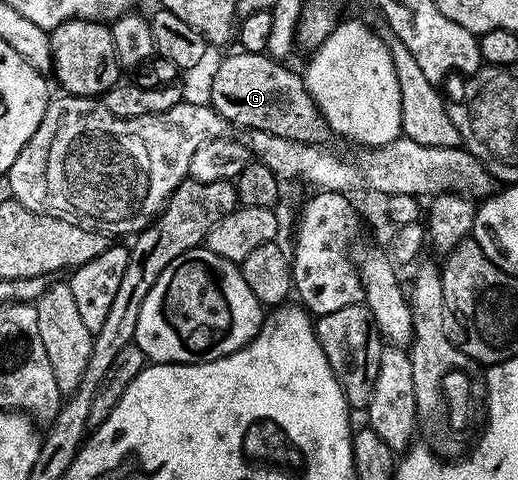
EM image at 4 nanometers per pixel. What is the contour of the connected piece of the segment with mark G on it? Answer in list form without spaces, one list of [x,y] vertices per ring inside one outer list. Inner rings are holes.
[[[236,52],[217,66],[210,84],[209,103],[231,125],[276,134],[290,141],[323,145],[330,138],[326,120],[308,94],[305,79],[286,66],[263,52]]]

